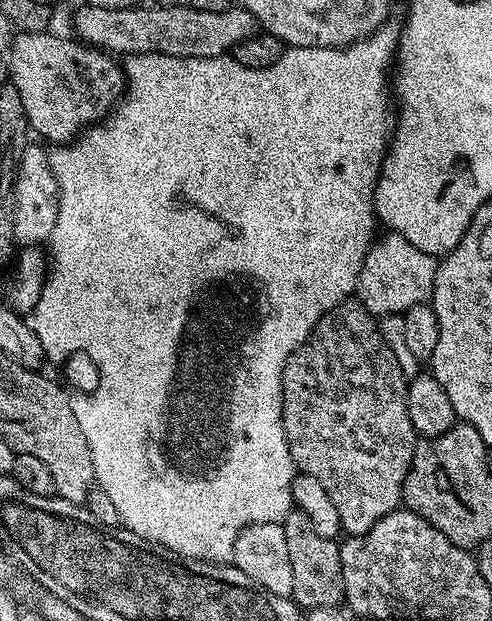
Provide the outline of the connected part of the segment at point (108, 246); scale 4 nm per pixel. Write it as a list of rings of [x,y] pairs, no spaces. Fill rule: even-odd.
[[[387,24],[379,28],[375,34],[353,42],[351,46],[329,46],[320,48],[300,48],[292,46],[283,49],[280,60],[268,68],[244,68],[233,56],[221,58],[177,58],[167,54],[131,54],[124,62],[124,96],[119,98],[114,109],[94,125],[86,127],[73,142],[58,144],[49,151],[52,172],[58,181],[58,211],[56,212],[56,228],[52,228],[52,236],[48,243],[48,273],[42,293],[32,311],[32,325],[36,336],[42,345],[42,353],[58,364],[74,354],[86,354],[98,369],[98,387],[91,394],[84,394],[73,399],[76,412],[76,424],[80,424],[80,432],[84,432],[84,440],[88,440],[88,452],[92,452],[94,465],[94,481],[101,489],[108,492],[112,504],[116,504],[116,512],[120,512],[122,526],[129,533],[145,542],[153,542],[155,547],[180,558],[195,558],[205,562],[229,563],[234,557],[236,536],[246,526],[257,522],[281,523],[290,515],[292,503],[290,489],[296,473],[296,467],[282,423],[282,377],[286,361],[295,350],[303,346],[314,333],[316,324],[339,304],[347,301],[355,293],[361,265],[364,264],[366,253],[376,241],[374,226],[374,193],[378,187],[378,177],[382,171],[382,162],[386,158],[386,147],[392,137],[396,125],[392,117],[392,67],[398,52],[398,36],[400,30],[396,25]]]

